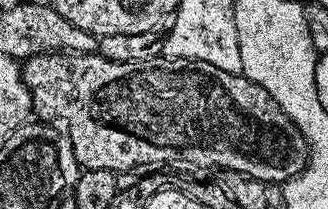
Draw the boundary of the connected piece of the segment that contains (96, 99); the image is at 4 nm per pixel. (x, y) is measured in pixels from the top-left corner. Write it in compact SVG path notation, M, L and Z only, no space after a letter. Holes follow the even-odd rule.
M44 52L34 54L22 63L21 69L23 82L31 93L32 111L44 123L62 123L67 137L70 138L73 144L73 152L83 170L131 172L135 170L134 166L151 166L154 162L188 162L191 166L212 166L215 170L241 173L245 178L253 178L266 184L282 184L299 175L307 164L309 147L303 133L291 123L289 116L285 116L285 112L275 103L273 96L269 96L269 92L265 92L265 88L253 84L253 80L246 78L243 73L221 72L221 68L213 68L213 64L205 64L201 60L165 58L162 56L144 62L110 62L108 58L103 57L98 52ZM91 70L107 70L107 79L104 80L103 87L100 90L93 91L92 94Z

